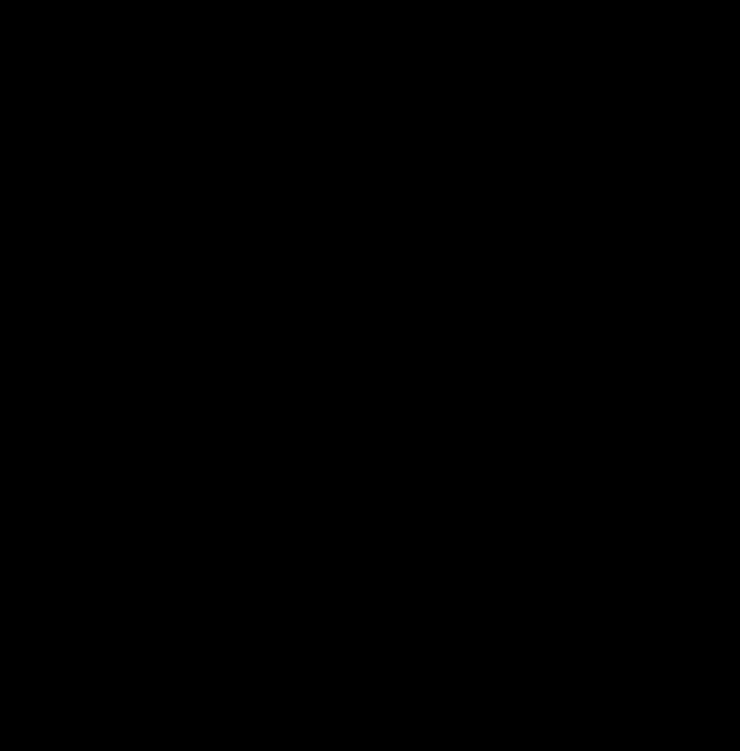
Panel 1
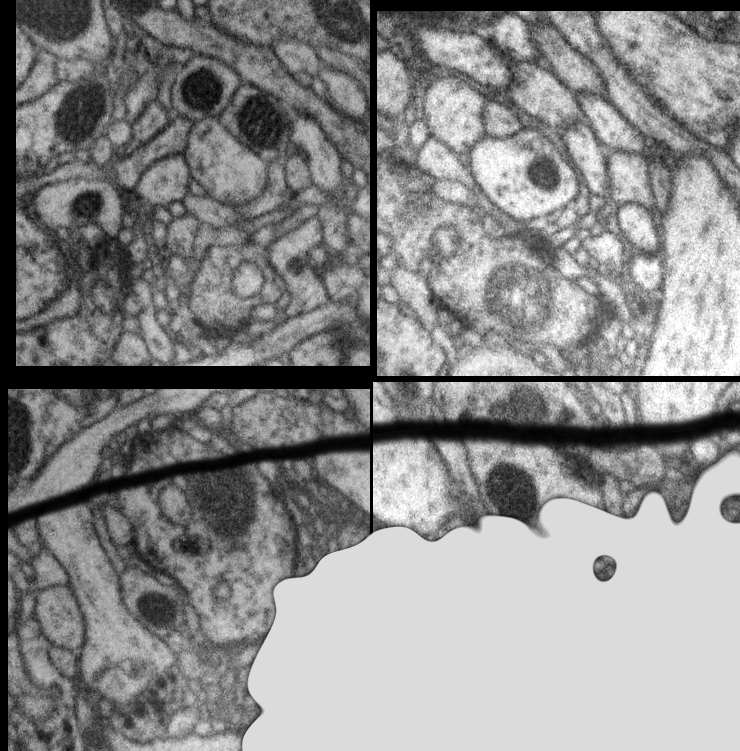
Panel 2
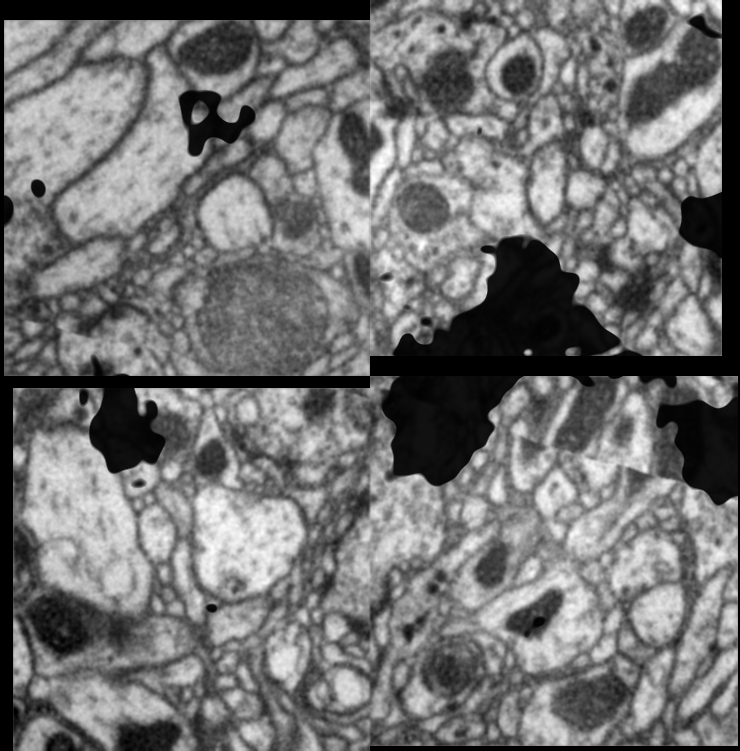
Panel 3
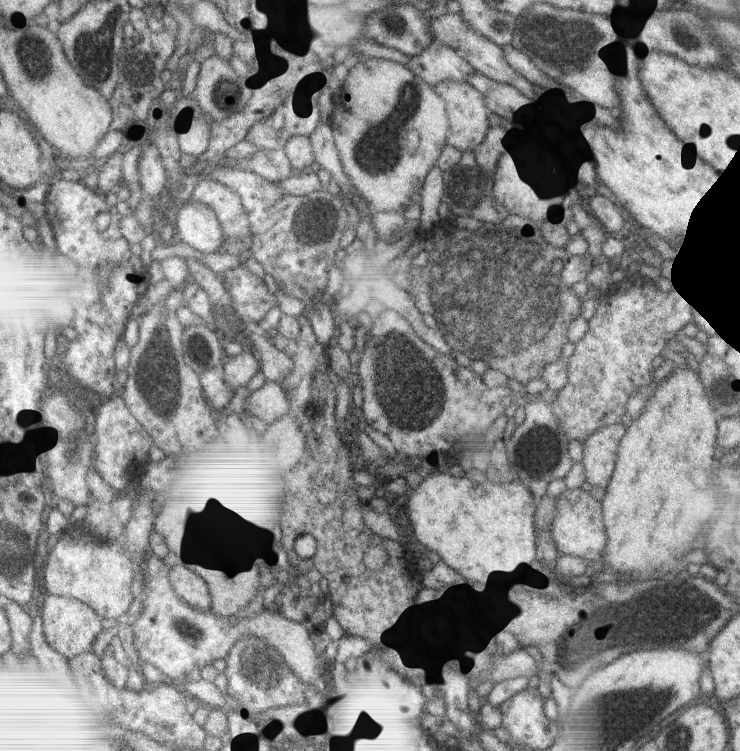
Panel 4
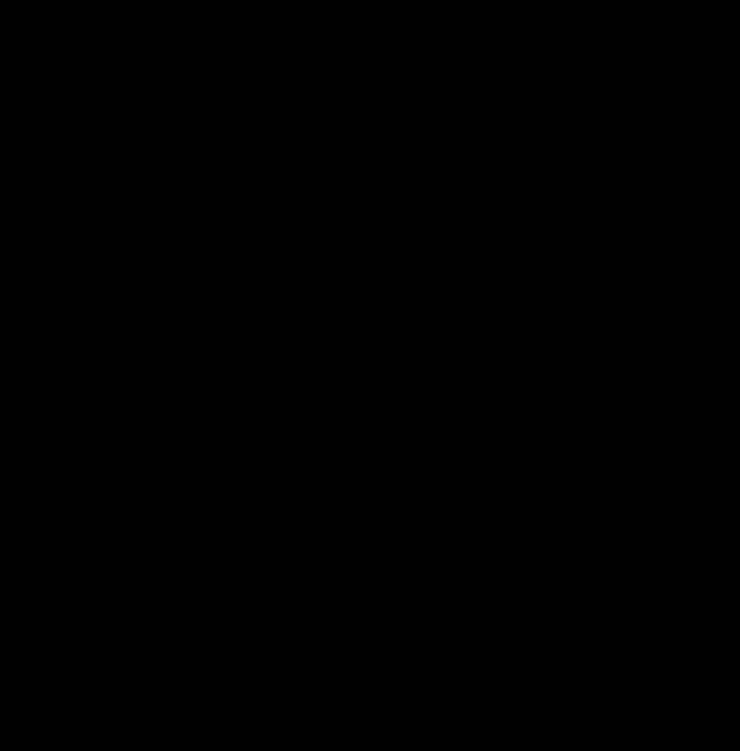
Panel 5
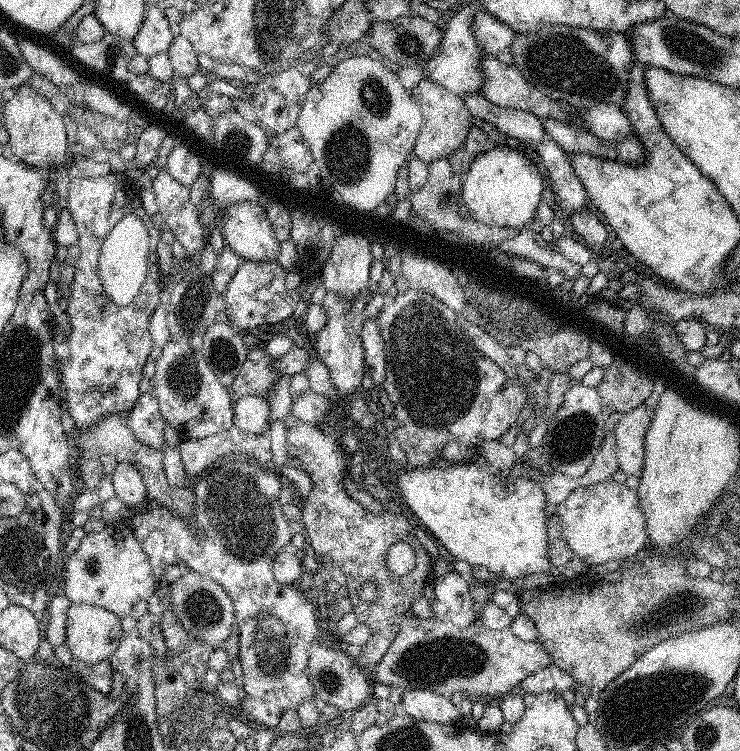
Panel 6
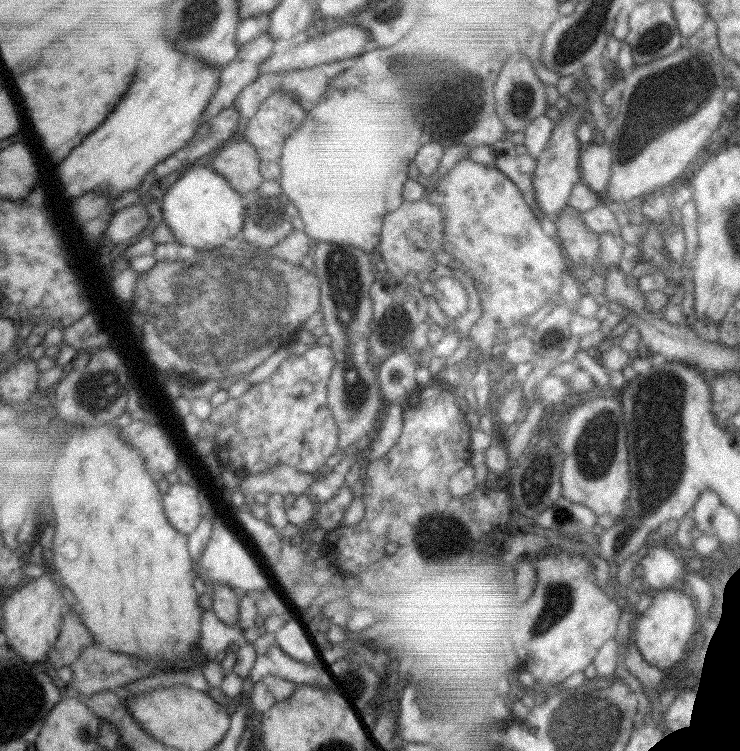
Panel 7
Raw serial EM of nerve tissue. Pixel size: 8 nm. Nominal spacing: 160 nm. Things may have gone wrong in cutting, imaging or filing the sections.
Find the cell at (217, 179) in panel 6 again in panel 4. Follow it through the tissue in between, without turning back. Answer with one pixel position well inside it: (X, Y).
(239, 237)

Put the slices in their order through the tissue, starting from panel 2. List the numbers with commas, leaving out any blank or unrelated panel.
2, 6, 4, 3, 7

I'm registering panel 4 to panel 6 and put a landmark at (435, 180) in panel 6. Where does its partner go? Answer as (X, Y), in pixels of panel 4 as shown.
(465, 165)

